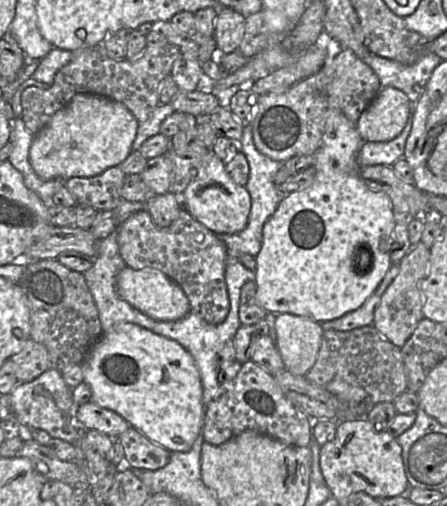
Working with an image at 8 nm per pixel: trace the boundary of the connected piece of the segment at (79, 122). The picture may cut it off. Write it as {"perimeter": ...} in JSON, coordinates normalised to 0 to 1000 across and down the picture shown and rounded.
{"perimeter":[[[174,184],[74,271],[65,318],[101,358],[208,350],[271,324],[295,298],[311,241],[271,202],[208,184]]]}

